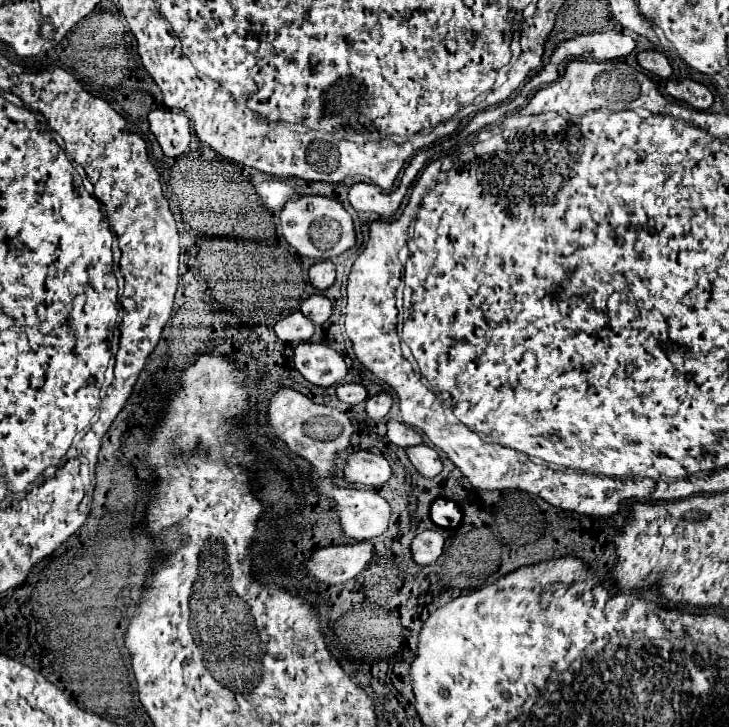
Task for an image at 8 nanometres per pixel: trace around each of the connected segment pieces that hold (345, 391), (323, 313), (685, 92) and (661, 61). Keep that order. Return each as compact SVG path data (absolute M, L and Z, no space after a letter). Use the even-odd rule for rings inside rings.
M343 383L343 385L337 387L337 397L339 397L343 403L347 403L347 405L353 407L353 405L359 405L361 401L367 399L367 391L365 391L365 387L359 385L359 383Z
M311 295L301 305L301 313L315 325L323 325L331 317L331 301L323 295Z
M671 77L667 81L665 89L671 97L687 103L689 107L693 107L697 111L707 111L713 105L713 93L705 85L701 85L693 79L675 79L675 77Z
M641 51L637 55L637 63L645 71L649 71L649 73L661 77L661 79L669 79L671 77L671 65L669 65L667 57L663 53L659 53L659 51Z

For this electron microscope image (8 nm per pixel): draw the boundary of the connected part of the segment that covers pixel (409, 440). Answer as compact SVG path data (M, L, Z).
M393 419L387 421L387 437L389 437L389 441L391 441L393 445L399 445L399 447L403 447L403 449L423 443L423 441L421 441L421 435L419 435L415 429L407 427L407 425L401 423L401 421L393 421Z

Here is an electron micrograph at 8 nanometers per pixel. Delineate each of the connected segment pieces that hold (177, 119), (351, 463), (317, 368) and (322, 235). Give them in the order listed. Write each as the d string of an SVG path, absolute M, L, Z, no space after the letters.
M155 109L149 113L149 129L157 137L161 149L169 157L177 157L189 149L189 119L171 109Z
M355 451L345 459L343 477L347 483L361 483L375 487L391 477L391 467L385 457L373 455L369 451Z
M299 343L295 347L295 367L309 383L319 387L339 385L347 375L343 357L321 343Z
M303 195L299 199L287 201L281 211L281 233L285 241L293 249L297 249L297 253L319 261L341 255L355 245L355 229L351 215L337 199L325 195Z

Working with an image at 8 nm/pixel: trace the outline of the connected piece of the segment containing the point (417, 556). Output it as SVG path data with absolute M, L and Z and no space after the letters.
M423 531L411 541L411 555L417 565L431 565L443 551L443 535L437 531Z

